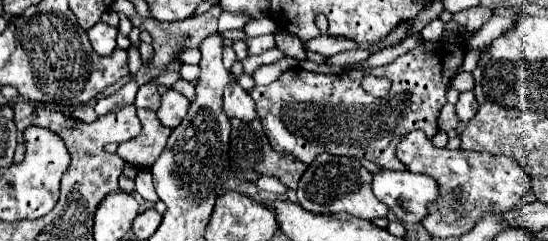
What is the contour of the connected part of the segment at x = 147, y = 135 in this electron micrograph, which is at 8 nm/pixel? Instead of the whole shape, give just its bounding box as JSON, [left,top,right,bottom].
[116,108,172,168]

